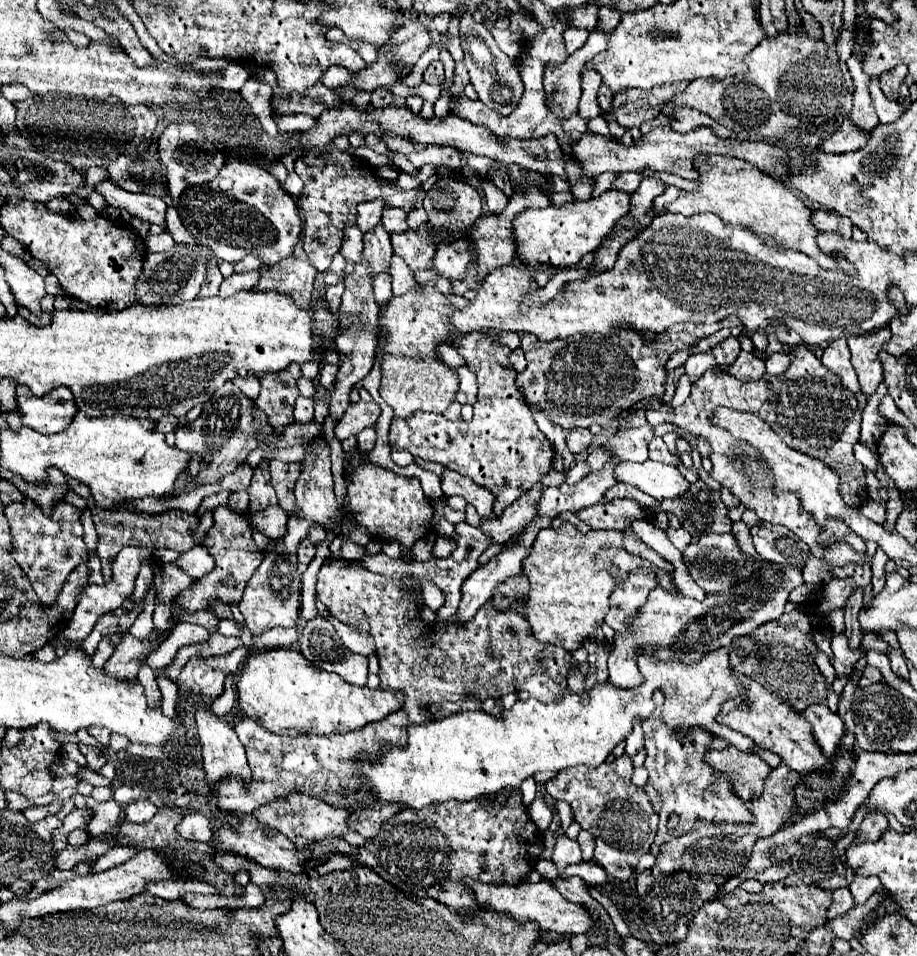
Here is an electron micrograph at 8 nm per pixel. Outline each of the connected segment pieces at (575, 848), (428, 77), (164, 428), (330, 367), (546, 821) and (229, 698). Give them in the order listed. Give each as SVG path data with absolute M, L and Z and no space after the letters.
M558 836L556 838L556 846L554 846L552 862L558 868L558 872L562 872L568 864L582 862L582 852L580 852L578 842L576 840L570 840L566 836Z
M434 60L434 62L424 70L424 82L426 82L426 84L442 86L442 80L444 80L444 64L442 64L442 60Z
M166 414L166 416L162 416L162 418L156 422L156 432L170 434L170 432L174 432L174 430L176 430L178 422L180 422L180 420L178 420L176 416L172 416L172 414Z
M324 364L322 370L320 370L320 384L326 390L332 390L334 382L336 382L336 374L338 374L338 366L336 364Z
M536 796L527 810L531 820L540 831L548 829L548 826L552 821L553 814L542 797Z
M226 688L218 698L212 700L212 712L218 716L224 716L232 710L234 702L236 702L236 692L232 688Z

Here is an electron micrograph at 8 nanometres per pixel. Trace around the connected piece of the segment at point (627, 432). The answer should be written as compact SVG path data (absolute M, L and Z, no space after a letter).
M646 424L640 428L618 430L602 446L610 450L612 458L630 460L630 462L644 462L644 460L648 460L648 442L652 438L654 438L654 432Z

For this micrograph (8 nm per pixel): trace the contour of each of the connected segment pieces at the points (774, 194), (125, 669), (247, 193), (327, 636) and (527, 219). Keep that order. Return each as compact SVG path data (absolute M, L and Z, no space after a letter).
M698 156L696 168L700 170L698 190L696 192L682 192L674 202L666 206L668 212L674 214L700 214L700 212L712 212L718 214L728 224L740 224L756 230L762 236L776 236L782 244L786 244L792 250L804 252L810 258L814 258L822 268L836 270L838 260L828 254L820 252L816 244L816 236L820 230L812 224L812 210L798 198L790 188L776 182L768 174L764 174L760 168L756 168L750 162L744 162L740 158L730 156Z
M156 630L150 634L146 642L136 640L132 634L124 634L122 644L114 650L112 658L106 662L106 672L114 680L128 680L132 682L140 670L142 658L146 658L156 644Z
M228 160L212 182L204 182L188 188L180 196L176 208L184 226L192 232L192 236L200 244L208 246L218 260L226 260L226 262L240 262L244 256L254 254L264 264L276 264L292 256L300 236L300 216L294 198L264 168L242 160Z
M314 618L300 628L300 652L316 668L334 672L354 686L366 686L368 658L348 650L324 618Z
M610 188L598 198L590 198L588 202L568 202L544 210L524 210L512 222L516 238L516 256L532 266L574 266L582 260L584 254L596 252L600 248L600 244L614 232L618 220L630 214L630 208L630 194Z

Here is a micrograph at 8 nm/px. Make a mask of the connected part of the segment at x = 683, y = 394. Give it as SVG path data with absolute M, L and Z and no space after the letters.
M683 374L677 384L675 395L670 403L672 408L677 408L682 405L689 397L691 392L691 382L686 374Z

